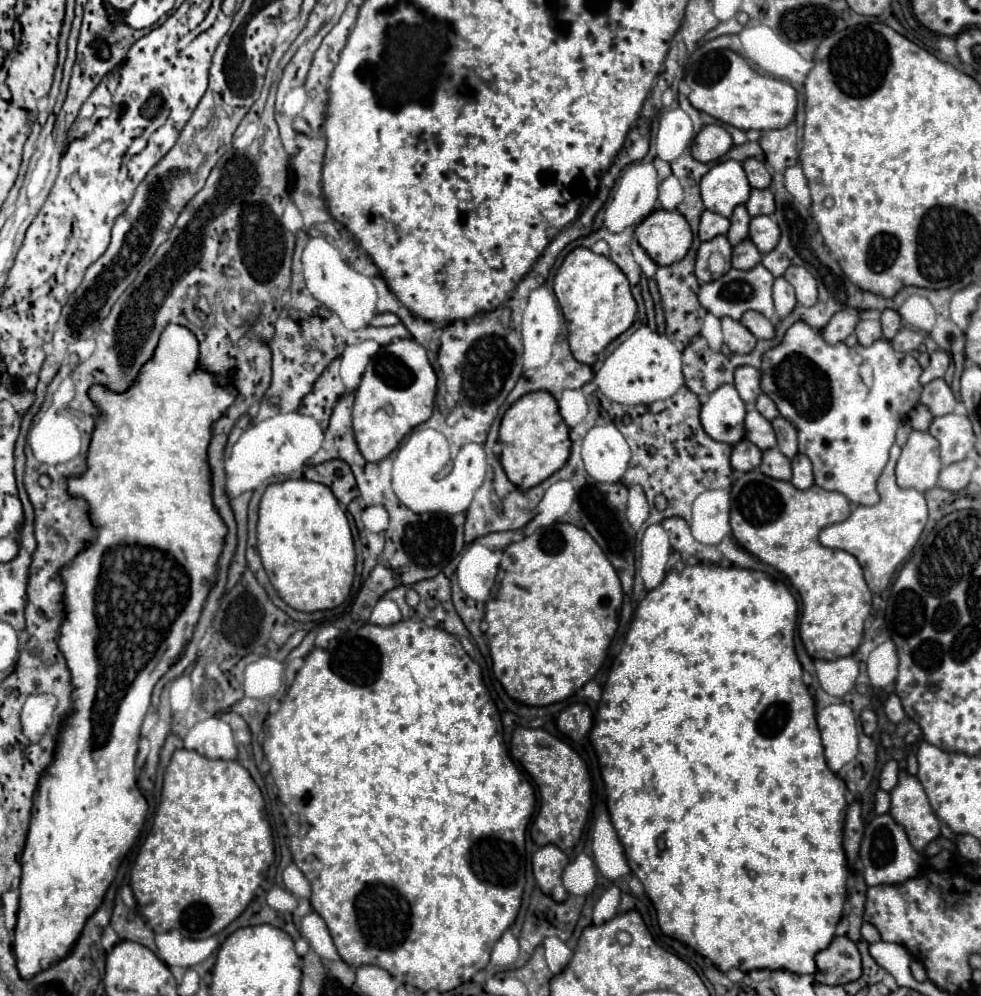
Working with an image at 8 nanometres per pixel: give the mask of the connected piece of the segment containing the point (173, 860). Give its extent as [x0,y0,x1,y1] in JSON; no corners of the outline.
[130,750,274,938]

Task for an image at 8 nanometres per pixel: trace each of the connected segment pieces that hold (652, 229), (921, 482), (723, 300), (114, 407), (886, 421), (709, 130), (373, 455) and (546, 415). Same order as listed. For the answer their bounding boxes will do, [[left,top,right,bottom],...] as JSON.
[[636,210,692,266],[896,430,940,492],[698,264,776,320],[14,324,236,978],[760,322,922,506],[692,124,732,162],[352,338,436,462],[500,392,570,490]]

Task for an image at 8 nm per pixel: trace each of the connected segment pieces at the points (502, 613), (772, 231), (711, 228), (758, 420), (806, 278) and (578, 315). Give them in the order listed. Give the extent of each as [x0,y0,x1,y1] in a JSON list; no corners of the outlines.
[[484,522,622,706],[748,216,780,254],[698,210,730,242],[746,410,776,450],[784,266,818,306],[554,248,636,366]]

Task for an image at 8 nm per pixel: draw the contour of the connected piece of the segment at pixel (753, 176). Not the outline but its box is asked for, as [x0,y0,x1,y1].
[744,158,772,188]

